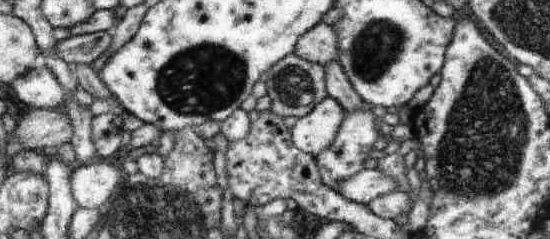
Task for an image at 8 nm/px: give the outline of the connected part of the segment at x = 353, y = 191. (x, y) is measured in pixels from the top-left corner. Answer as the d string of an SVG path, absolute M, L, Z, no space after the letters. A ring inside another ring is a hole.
M362 169L359 173L340 181L338 187L338 192L344 198L363 205L396 189L393 180L378 169Z

